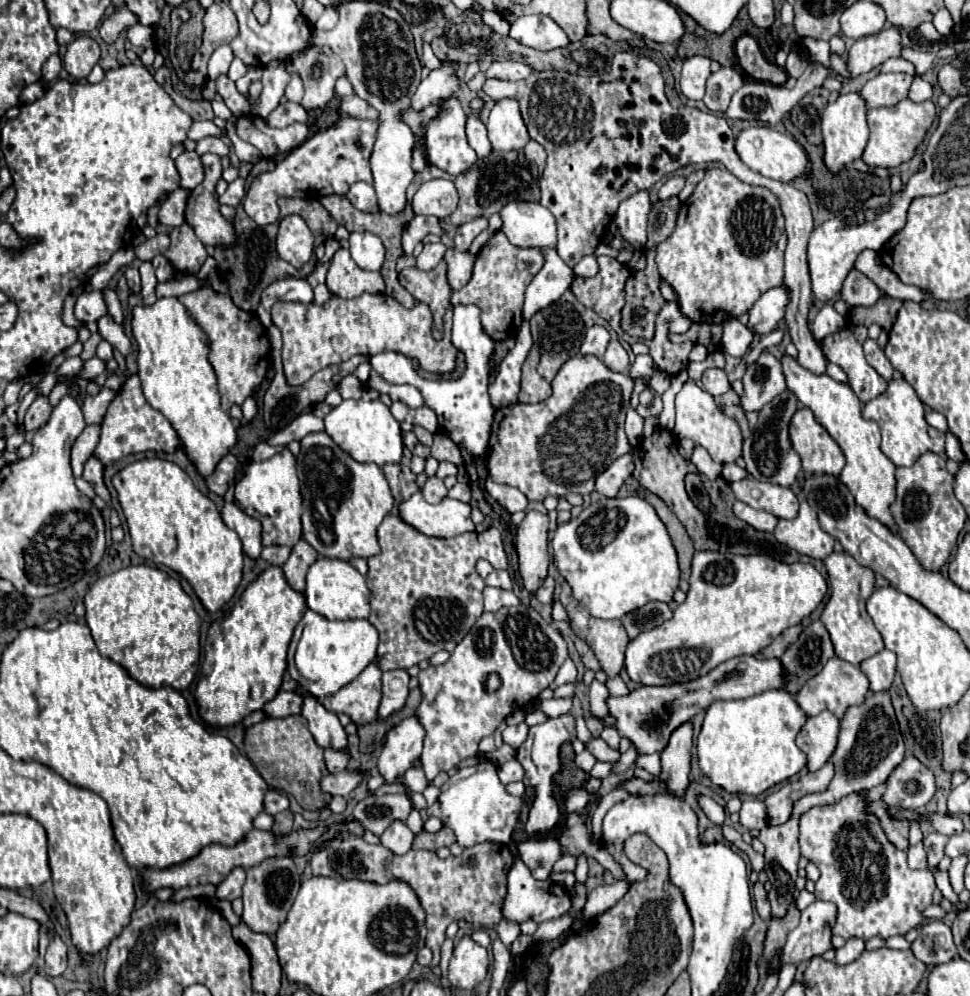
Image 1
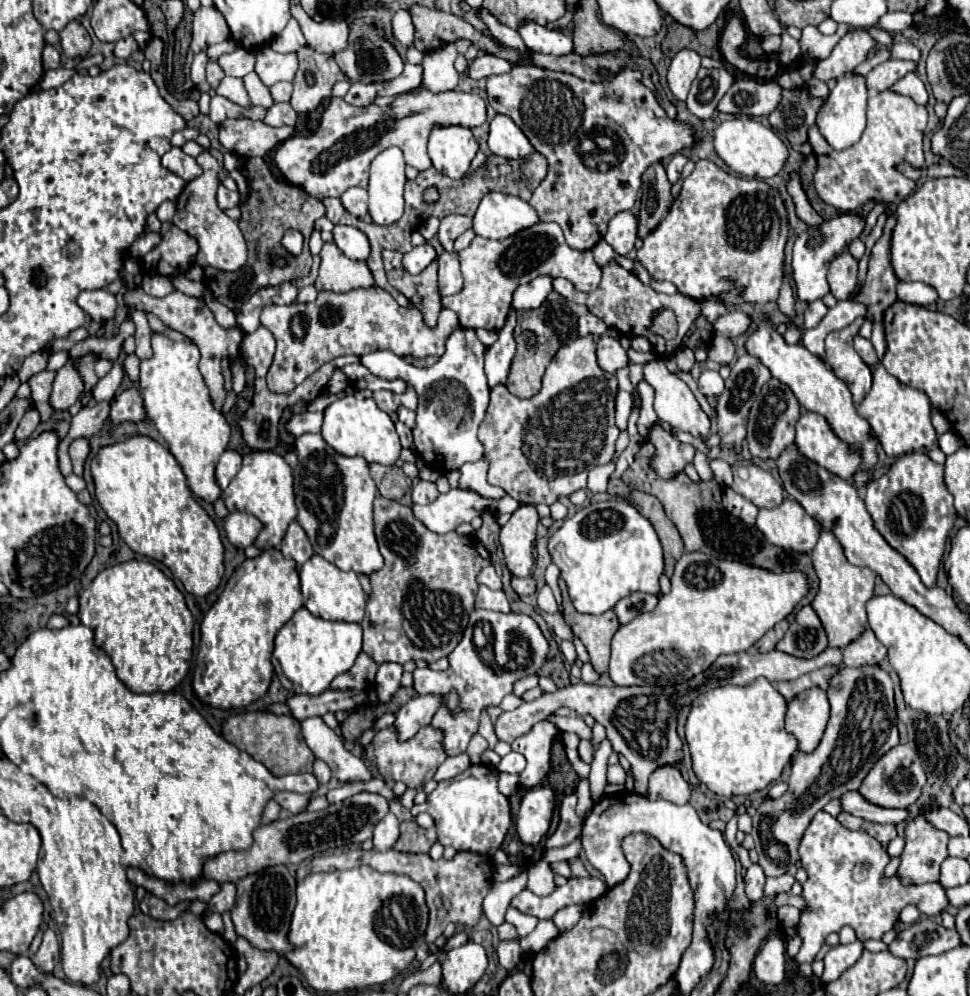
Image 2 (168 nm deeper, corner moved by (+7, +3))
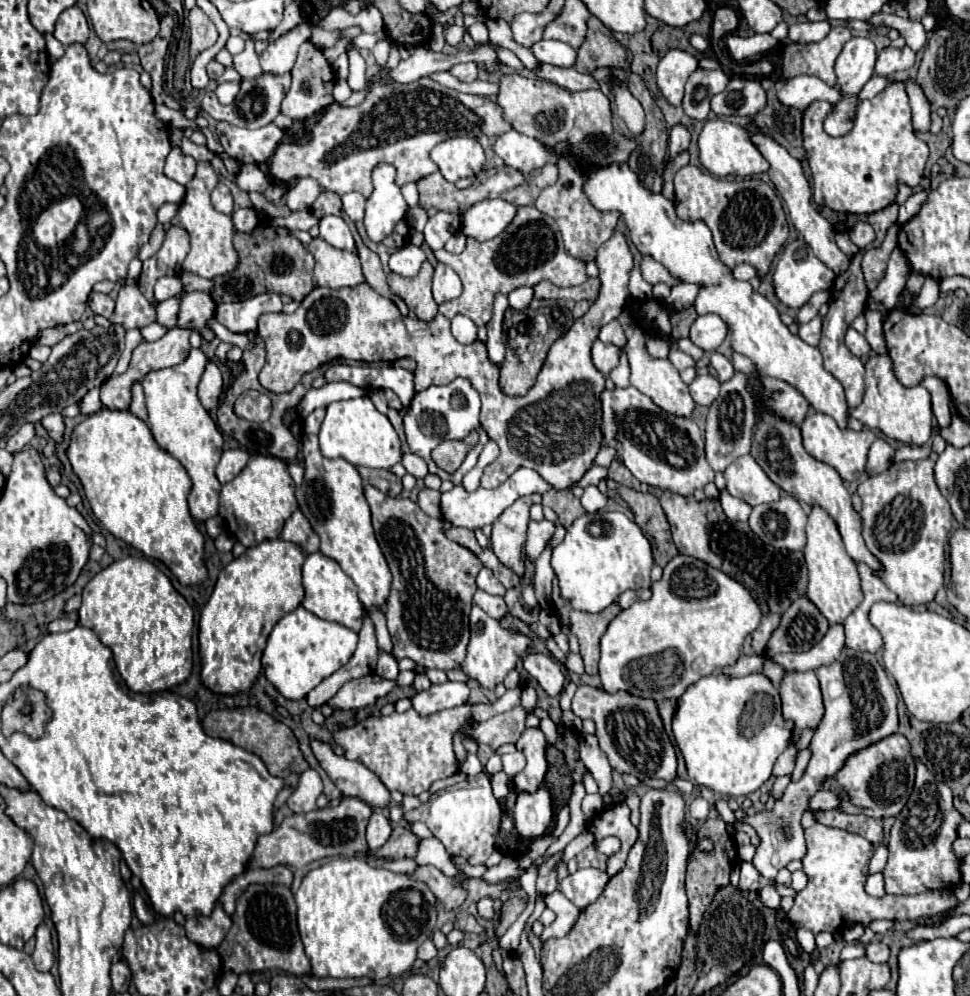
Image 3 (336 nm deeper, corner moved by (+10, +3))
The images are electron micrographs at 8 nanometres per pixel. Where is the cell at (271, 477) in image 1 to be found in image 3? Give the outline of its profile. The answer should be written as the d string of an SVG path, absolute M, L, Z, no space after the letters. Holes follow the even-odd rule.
M253 454L247 466L221 488L219 514L225 518L225 528L243 546L251 548L265 540L275 540L281 534L285 520L297 510L295 482L287 472L287 464L275 456Z

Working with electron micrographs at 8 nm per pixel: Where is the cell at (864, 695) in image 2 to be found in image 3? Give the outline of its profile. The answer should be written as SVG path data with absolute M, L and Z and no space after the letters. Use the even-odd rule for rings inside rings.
M843 648L841 656L833 664L817 668L815 674L821 682L825 716L811 738L811 760L805 774L801 780L791 782L785 788L773 810L763 808L761 812L747 816L747 822L759 834L753 866L765 880L775 880L781 868L785 868L791 860L801 860L805 856L801 816L809 810L809 800L823 788L823 782L833 778L845 766L849 756L897 732L897 690L873 654Z

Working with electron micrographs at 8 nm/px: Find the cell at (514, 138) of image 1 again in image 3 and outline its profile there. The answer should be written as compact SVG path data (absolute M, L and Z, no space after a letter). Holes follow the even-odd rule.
M517 130L503 132L495 138L493 150L503 162L515 170L531 172L551 160L551 154L535 138L529 138Z

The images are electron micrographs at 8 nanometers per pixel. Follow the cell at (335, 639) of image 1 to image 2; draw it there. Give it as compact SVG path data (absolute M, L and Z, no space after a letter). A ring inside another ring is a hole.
M300 608L298 612L294 612L294 616L278 630L276 640L274 640L274 658L280 662L284 676L292 682L294 686L294 694L320 694L324 692L330 682L342 674L348 672L356 660L356 656L362 650L362 628L360 624L352 624L352 622L330 622L330 620L322 620L318 616L312 616L306 608Z

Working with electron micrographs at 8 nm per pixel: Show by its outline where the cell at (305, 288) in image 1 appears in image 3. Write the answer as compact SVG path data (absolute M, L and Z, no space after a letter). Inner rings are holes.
M259 294L249 300L219 304L215 318L231 332L255 332L257 318L265 312L281 312L283 302L279 294Z

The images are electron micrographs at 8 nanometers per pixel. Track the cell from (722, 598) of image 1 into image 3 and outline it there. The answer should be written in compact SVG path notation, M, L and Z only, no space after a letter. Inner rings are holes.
M677 554L663 568L663 578L653 582L651 592L653 596L647 602L637 600L631 608L621 610L601 638L601 686L609 694L627 690L635 696L653 696L655 700L679 698L699 678L735 664L745 638L761 624L761 608L741 582L685 554Z

